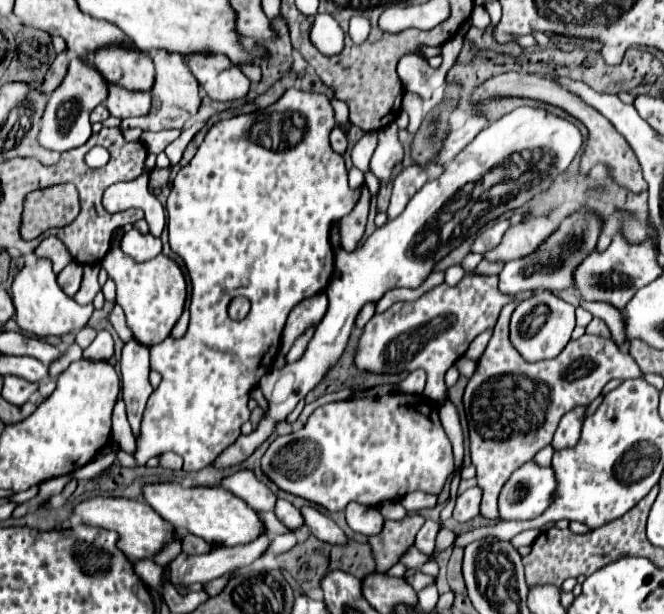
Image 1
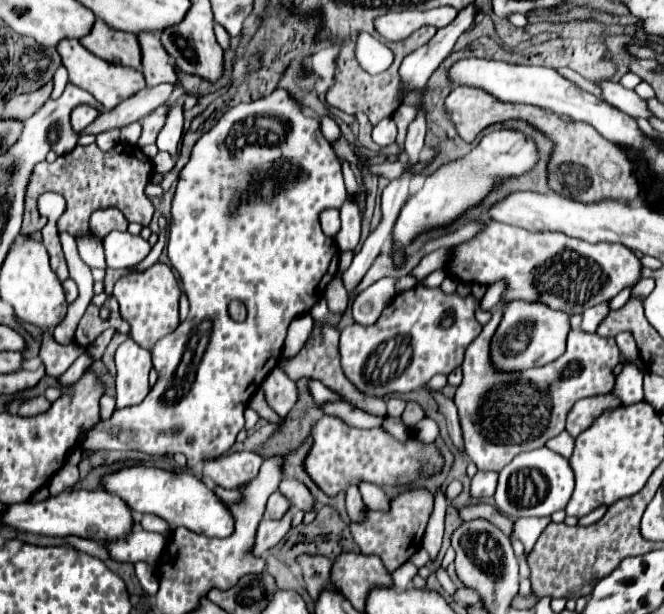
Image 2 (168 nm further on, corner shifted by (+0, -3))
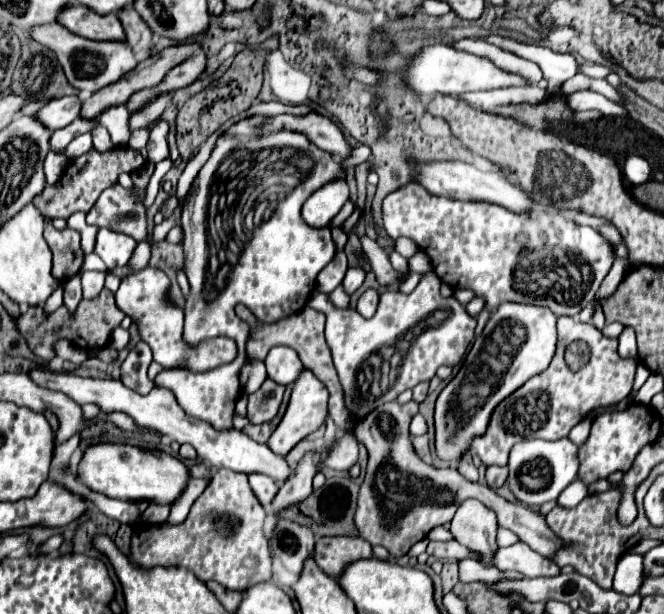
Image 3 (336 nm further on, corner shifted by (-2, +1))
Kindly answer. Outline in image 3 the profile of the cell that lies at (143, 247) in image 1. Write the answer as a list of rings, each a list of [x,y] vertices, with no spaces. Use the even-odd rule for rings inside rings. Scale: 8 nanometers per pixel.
[[[100,228],[96,236],[96,248],[94,252],[106,262],[108,270],[122,268],[130,262],[134,250],[136,250],[136,240],[128,234],[112,232],[108,228]]]

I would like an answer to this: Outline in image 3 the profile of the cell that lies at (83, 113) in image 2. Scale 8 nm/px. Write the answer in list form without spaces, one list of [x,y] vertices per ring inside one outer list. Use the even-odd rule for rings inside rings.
[[[76,94],[66,98],[56,98],[38,112],[40,122],[48,124],[48,128],[52,130],[68,126],[74,118],[78,118],[78,114],[80,114],[80,98]]]

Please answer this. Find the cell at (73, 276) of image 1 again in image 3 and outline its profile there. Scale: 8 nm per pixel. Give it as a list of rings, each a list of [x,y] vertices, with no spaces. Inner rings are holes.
[[[76,274],[64,284],[64,306],[70,312],[74,312],[80,300],[82,300],[82,286],[80,286],[80,274]]]

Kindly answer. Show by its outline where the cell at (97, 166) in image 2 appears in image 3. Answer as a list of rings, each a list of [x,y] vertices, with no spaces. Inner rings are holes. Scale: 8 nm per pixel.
[[[116,146],[108,152],[98,152],[96,148],[92,148],[88,154],[74,158],[66,166],[64,174],[60,176],[60,180],[56,184],[46,184],[44,190],[32,200],[32,204],[40,210],[40,214],[46,220],[68,218],[80,210],[88,212],[96,204],[102,190],[118,184],[120,174],[132,174],[134,170],[140,170],[144,166],[146,166],[146,158],[138,150],[132,150],[128,146]]]

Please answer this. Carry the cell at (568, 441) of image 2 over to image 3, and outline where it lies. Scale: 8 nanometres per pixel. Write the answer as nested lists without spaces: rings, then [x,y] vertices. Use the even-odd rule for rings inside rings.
[[[584,418],[580,424],[576,424],[572,430],[570,430],[570,434],[568,434],[568,438],[574,442],[574,444],[582,444],[586,438],[588,438],[588,432],[590,432],[590,426],[592,426],[592,422],[588,420],[588,418]]]

